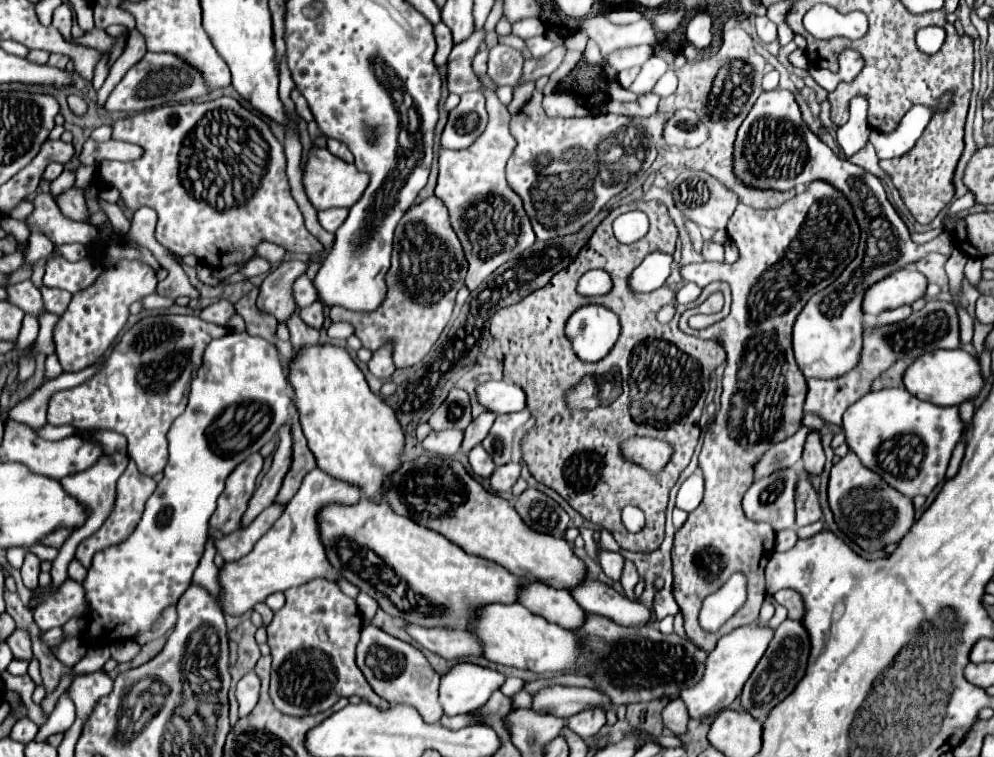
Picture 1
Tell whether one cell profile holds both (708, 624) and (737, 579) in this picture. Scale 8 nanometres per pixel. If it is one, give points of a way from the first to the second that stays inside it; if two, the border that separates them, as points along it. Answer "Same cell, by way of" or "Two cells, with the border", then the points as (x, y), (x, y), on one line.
Same cell, by way of (722, 602)

